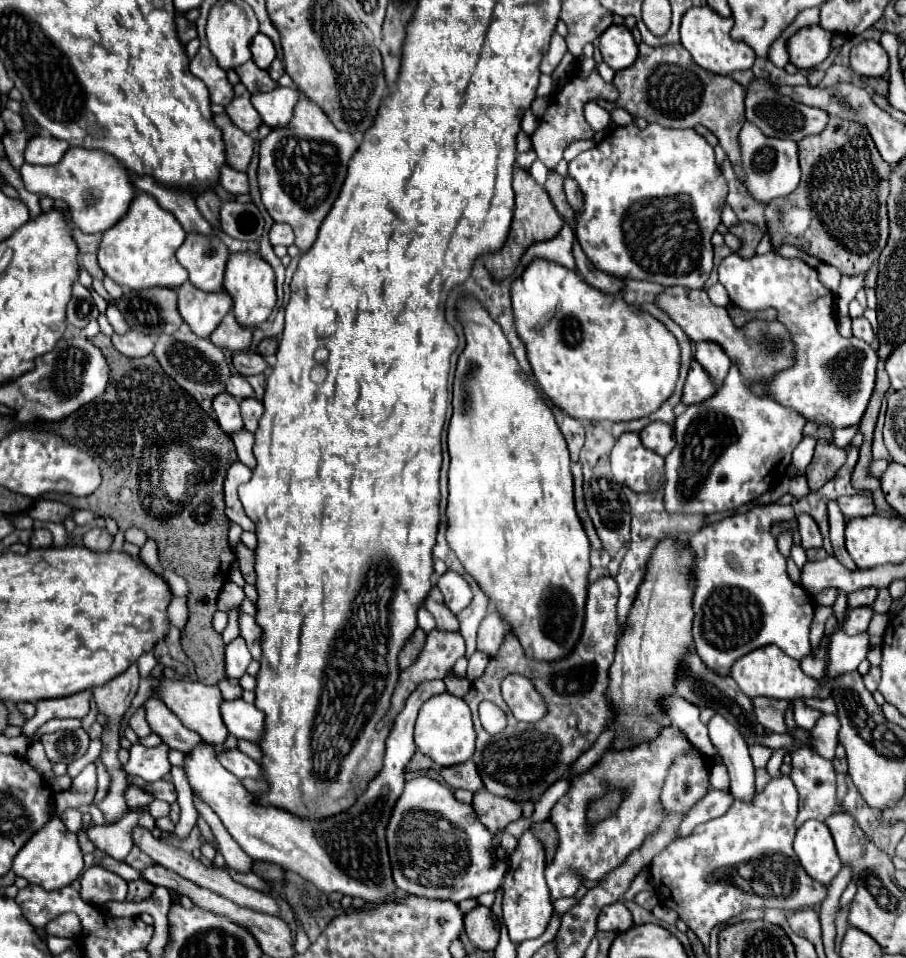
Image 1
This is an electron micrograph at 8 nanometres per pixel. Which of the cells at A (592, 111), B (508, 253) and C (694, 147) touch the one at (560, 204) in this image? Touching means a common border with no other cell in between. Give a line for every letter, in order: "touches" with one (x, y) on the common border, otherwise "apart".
A: apart
B: touches (553, 204)
C: touches (574, 220)

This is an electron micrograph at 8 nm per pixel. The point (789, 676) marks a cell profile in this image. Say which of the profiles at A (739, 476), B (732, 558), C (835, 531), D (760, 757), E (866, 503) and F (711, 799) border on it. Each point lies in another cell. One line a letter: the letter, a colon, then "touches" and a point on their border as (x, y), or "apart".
A: apart
B: touches (759, 648)
C: apart
D: apart
E: apart
F: apart

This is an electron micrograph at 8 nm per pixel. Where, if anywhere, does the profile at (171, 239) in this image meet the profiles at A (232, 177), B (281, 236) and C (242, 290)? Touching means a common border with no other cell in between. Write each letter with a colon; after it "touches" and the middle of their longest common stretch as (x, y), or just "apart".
A: apart
B: apart
C: apart

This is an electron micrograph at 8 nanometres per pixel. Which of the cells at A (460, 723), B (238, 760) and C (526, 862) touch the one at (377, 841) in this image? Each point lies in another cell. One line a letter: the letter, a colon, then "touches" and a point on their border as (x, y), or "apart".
A: touches (418, 713)
B: touches (228, 770)
C: apart

